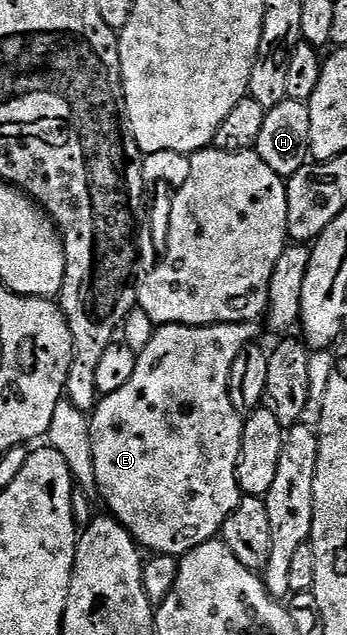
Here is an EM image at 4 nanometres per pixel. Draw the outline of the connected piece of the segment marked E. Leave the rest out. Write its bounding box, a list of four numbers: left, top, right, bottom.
[90,322,257,556]

